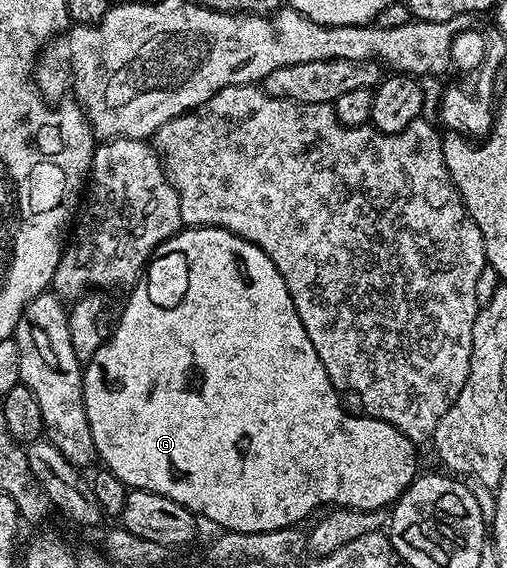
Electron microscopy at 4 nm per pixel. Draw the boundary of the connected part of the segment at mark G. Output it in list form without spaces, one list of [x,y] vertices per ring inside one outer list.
[[[217,226],[183,228],[179,230],[173,238],[170,238],[164,244],[158,246],[154,257],[146,263],[146,269],[142,277],[134,283],[129,294],[130,299],[127,300],[126,307],[122,310],[122,319],[119,320],[118,327],[114,330],[114,335],[112,335],[111,338],[109,335],[108,341],[98,349],[96,356],[92,356],[92,360],[85,363],[84,373],[82,375],[82,403],[86,405],[86,415],[88,416],[88,424],[92,428],[92,440],[94,441],[94,449],[97,457],[100,459],[100,462],[102,462],[101,465],[105,467],[105,469],[111,470],[127,488],[151,490],[154,494],[168,496],[172,500],[176,500],[184,508],[188,508],[199,519],[207,518],[208,521],[215,522],[216,525],[222,526],[220,528],[223,531],[234,531],[236,533],[264,533],[267,530],[284,529],[301,523],[301,518],[308,517],[317,506],[327,505],[326,507],[349,508],[363,512],[378,512],[383,509],[381,506],[386,506],[385,508],[393,507],[394,503],[398,501],[398,497],[414,483],[415,478],[419,477],[419,447],[407,434],[402,434],[392,424],[382,422],[378,418],[346,418],[345,412],[342,411],[342,402],[338,399],[338,396],[340,396],[339,391],[333,383],[330,382],[330,373],[324,368],[324,364],[320,360],[320,356],[316,352],[316,348],[312,344],[312,340],[308,336],[308,332],[304,328],[300,316],[292,304],[292,296],[288,292],[288,288],[284,284],[284,280],[280,276],[276,264],[272,264],[272,260],[259,248],[259,246],[254,245],[254,243],[248,240],[244,240],[240,236],[236,236],[232,232],[219,230]]]

